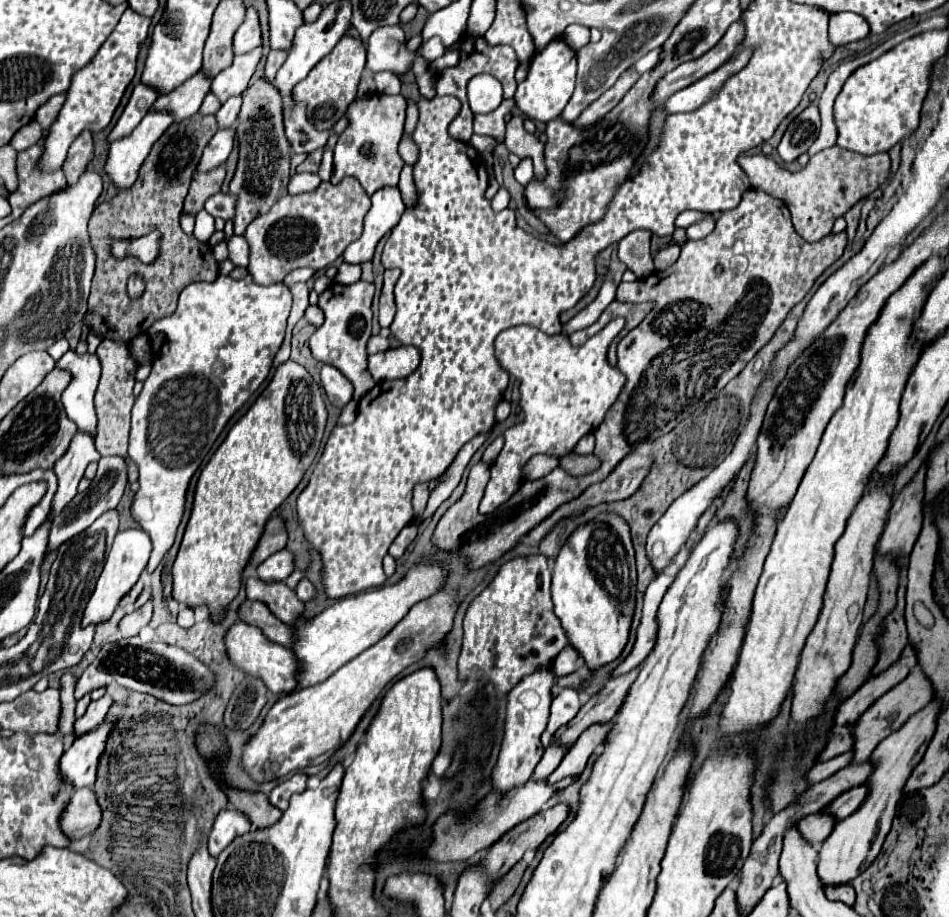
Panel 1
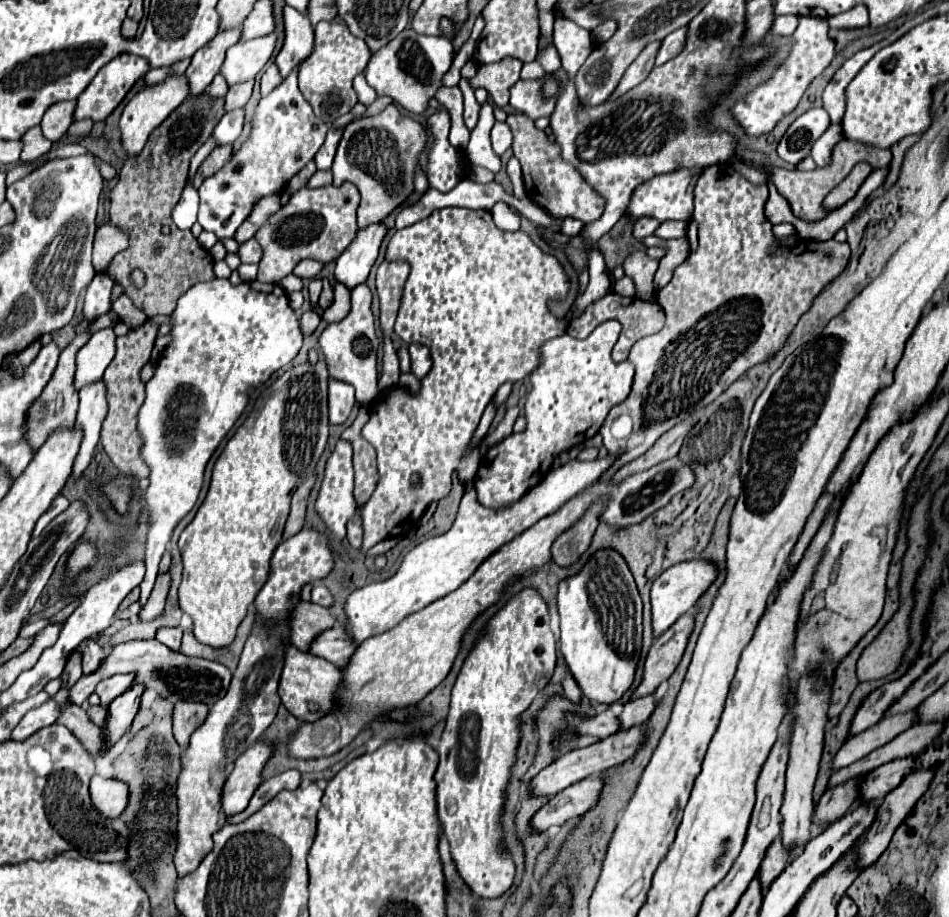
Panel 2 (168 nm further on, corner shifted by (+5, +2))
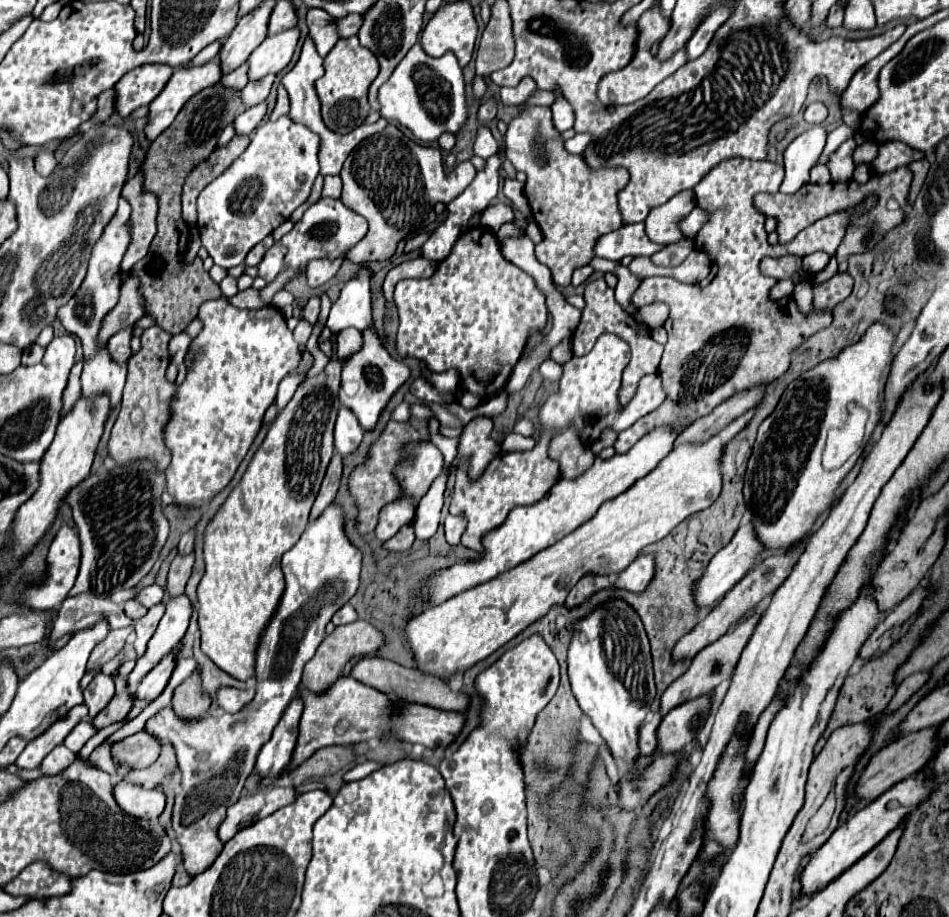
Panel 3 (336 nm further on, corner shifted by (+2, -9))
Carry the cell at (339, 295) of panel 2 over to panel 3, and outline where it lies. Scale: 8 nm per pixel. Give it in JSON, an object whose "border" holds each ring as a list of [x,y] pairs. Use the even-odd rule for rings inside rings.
{"border":[[[343,329],[337,333],[337,351],[339,359],[349,357],[351,351],[357,351],[361,347],[361,333],[357,329]]]}

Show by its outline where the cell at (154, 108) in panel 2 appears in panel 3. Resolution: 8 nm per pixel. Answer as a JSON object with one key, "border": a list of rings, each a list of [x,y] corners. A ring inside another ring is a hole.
{"border":[[[217,59],[191,69],[177,69],[171,79],[167,81],[165,89],[155,97],[155,101],[149,105],[147,123],[143,127],[143,133],[147,141],[153,141],[159,133],[163,133],[177,117],[181,107],[199,91],[205,87],[217,83],[221,79],[221,69],[217,65]]]}

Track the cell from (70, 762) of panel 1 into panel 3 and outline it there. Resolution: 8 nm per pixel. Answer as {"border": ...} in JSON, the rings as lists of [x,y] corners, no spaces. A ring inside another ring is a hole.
{"border":[[[169,653],[169,657],[165,657],[165,661],[161,661],[161,665],[151,669],[147,673],[147,677],[139,683],[139,687],[133,691],[133,699],[141,699],[147,703],[157,699],[161,695],[161,691],[165,689],[169,677],[173,673],[173,667],[175,667],[175,653]]]}

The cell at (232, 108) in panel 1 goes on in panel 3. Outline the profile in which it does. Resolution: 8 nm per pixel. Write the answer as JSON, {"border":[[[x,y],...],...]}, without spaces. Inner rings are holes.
{"border":[[[269,75],[269,77],[263,77],[259,81],[251,81],[245,85],[245,89],[241,89],[241,101],[245,107],[253,107],[257,103],[263,103],[269,95],[269,89],[275,81],[275,75]]]}

